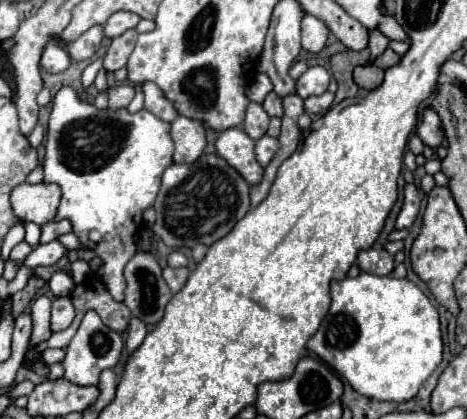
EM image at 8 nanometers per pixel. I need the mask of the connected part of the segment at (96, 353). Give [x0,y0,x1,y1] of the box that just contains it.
[63,310,123,386]

